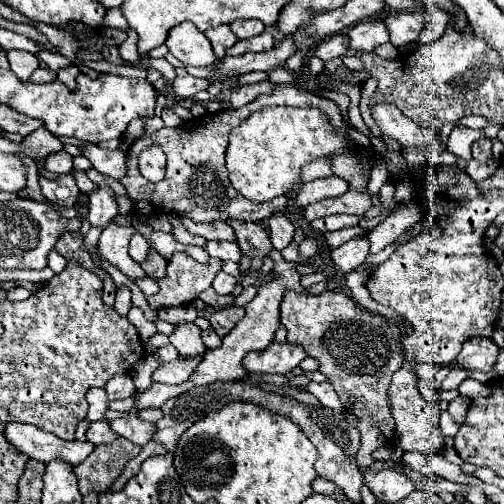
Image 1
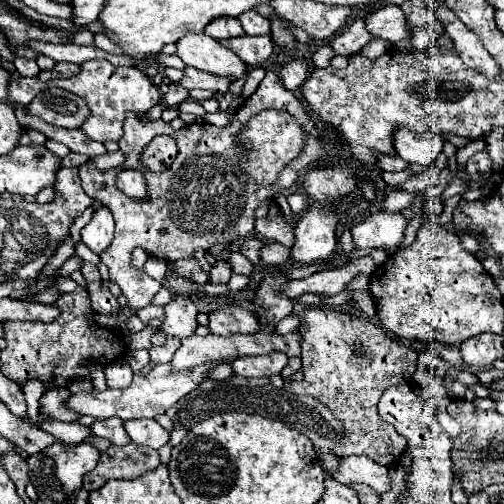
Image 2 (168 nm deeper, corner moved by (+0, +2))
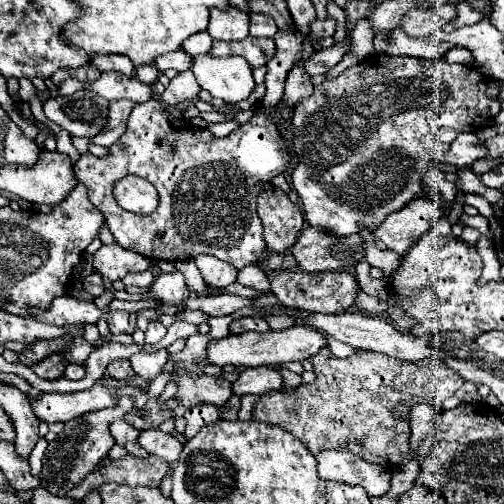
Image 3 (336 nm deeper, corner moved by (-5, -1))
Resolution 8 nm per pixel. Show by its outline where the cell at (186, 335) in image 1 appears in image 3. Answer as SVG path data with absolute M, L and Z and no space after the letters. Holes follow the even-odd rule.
M178 270L168 274L158 274L148 292L156 298L162 298L166 304L174 304L174 306L182 306L182 300L190 296L184 276Z

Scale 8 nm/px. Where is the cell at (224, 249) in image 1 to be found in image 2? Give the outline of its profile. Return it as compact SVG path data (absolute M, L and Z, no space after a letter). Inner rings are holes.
M241 251L227 253L227 263L233 267L235 273L241 273L241 275L251 275L251 271L253 271L251 261Z

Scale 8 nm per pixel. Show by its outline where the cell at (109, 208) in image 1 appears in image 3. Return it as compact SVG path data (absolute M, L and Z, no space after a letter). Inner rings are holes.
M118 244L112 246L102 246L94 254L94 270L108 282L122 280L128 272L144 272L150 270L150 260L146 256L140 256L132 250L126 250Z

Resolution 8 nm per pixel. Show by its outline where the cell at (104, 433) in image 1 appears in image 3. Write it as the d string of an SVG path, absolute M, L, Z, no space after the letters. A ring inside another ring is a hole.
M116 420L110 424L110 432L116 440L118 446L124 446L132 456L138 456L138 458L146 458L148 452L138 444L138 436L140 436L140 430L136 430L132 424L128 424L126 420Z

